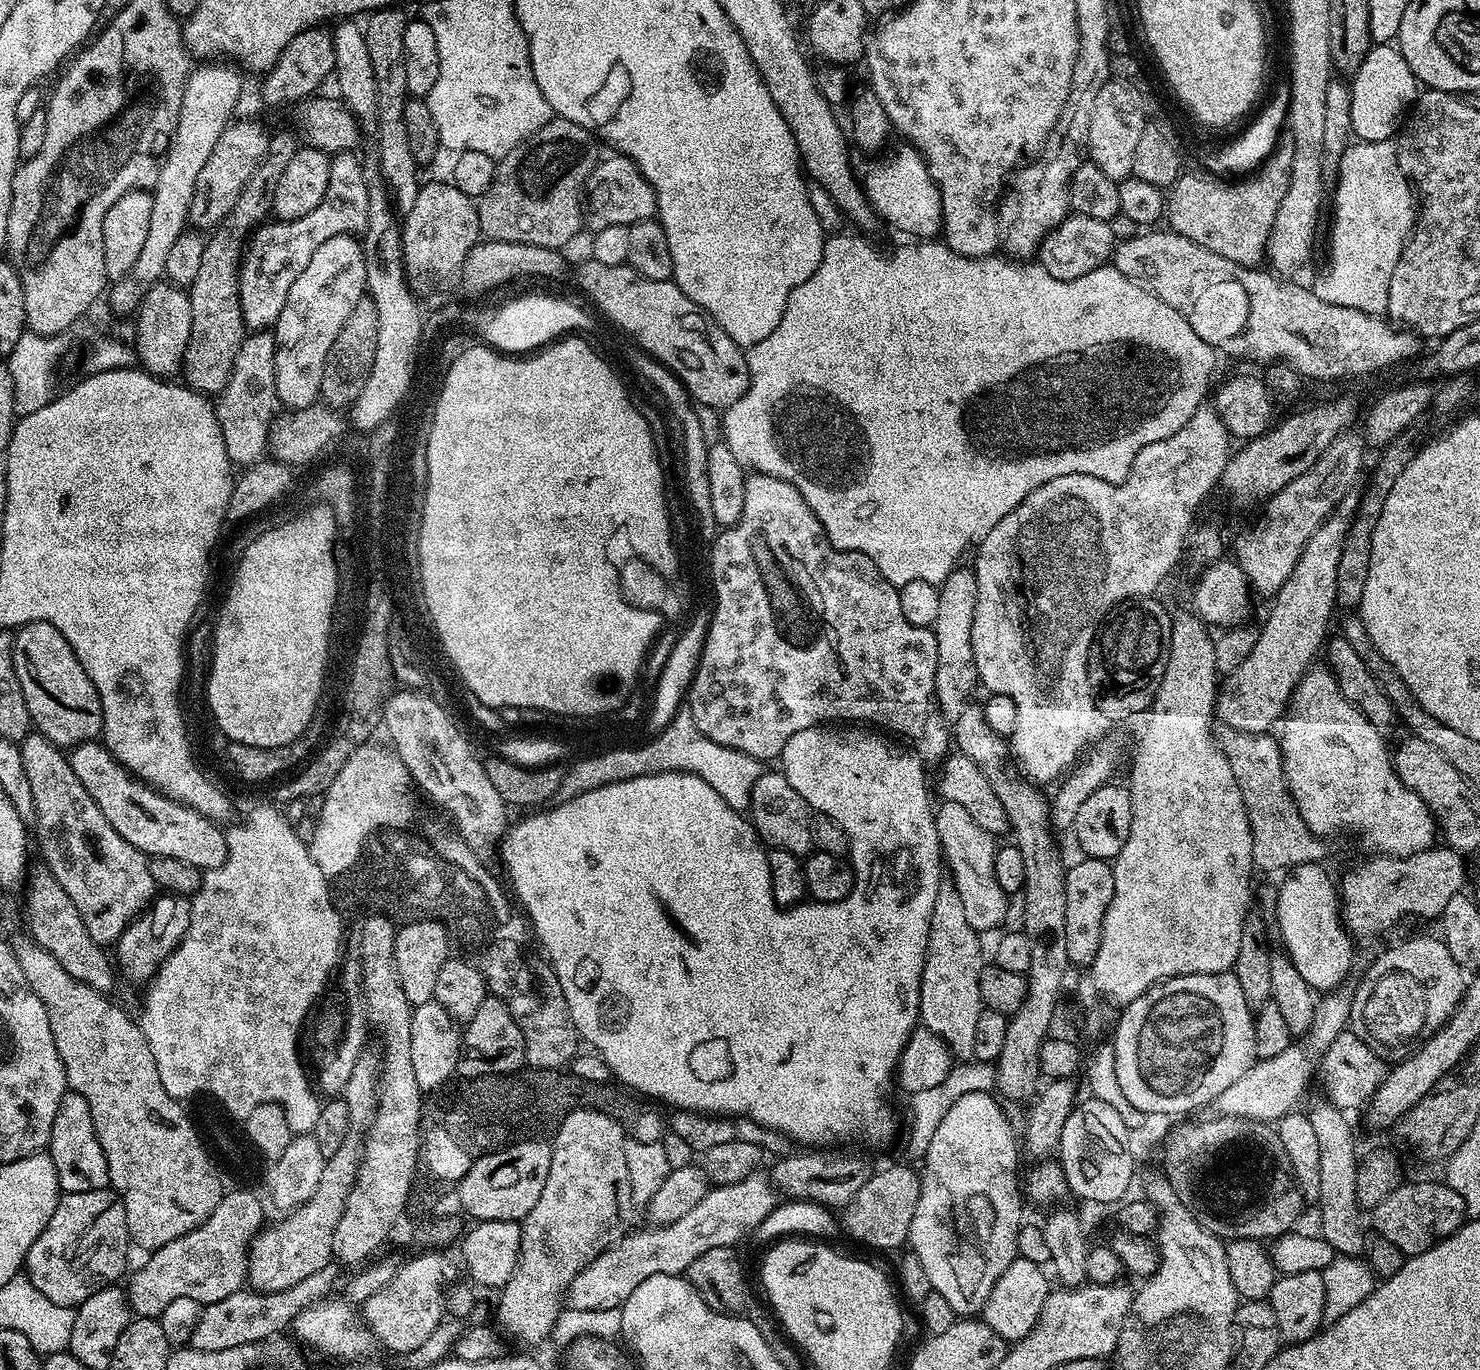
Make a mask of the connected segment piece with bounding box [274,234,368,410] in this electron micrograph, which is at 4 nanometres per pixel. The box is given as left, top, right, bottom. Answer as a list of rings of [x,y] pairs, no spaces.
[[[355,235],[335,236],[310,258],[310,266],[294,278],[290,294],[286,294],[286,306],[282,306],[274,325],[276,353],[274,354],[274,374],[276,375],[276,398],[285,409],[299,410],[311,408],[320,395],[322,370],[326,366],[326,354],[338,338],[350,310],[359,300],[365,299],[368,279],[366,262],[361,241]]]

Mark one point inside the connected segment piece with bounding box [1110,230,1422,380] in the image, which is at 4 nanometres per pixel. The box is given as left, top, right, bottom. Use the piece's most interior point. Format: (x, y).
(1286, 323)

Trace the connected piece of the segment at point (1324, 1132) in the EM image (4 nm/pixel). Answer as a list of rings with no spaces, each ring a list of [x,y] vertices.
[[[1321,1102],[1307,1109],[1318,1141],[1319,1173],[1318,1190],[1320,1199],[1320,1228],[1323,1238],[1330,1242],[1333,1250],[1341,1256],[1363,1257],[1366,1252],[1366,1236],[1360,1233],[1362,1209],[1356,1202],[1355,1186],[1359,1163],[1356,1154],[1356,1140],[1352,1137],[1352,1124],[1347,1120],[1345,1109],[1335,1108],[1330,1103]]]

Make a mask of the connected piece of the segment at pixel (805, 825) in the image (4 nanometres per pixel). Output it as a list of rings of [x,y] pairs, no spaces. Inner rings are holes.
[[[766,770],[760,775],[758,782],[754,782],[750,805],[752,827],[769,849],[780,849],[794,856],[807,857],[814,848],[812,839],[814,813],[802,798],[802,794],[798,794],[798,790],[790,786],[783,771],[775,771]]]

